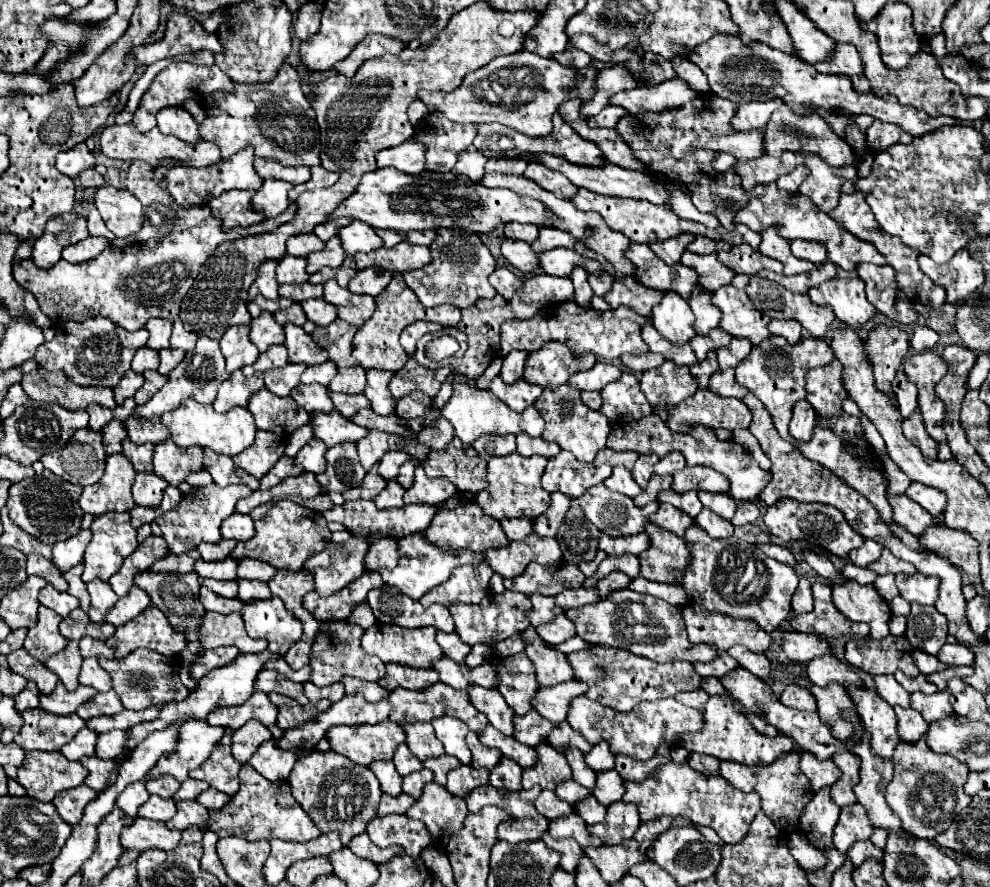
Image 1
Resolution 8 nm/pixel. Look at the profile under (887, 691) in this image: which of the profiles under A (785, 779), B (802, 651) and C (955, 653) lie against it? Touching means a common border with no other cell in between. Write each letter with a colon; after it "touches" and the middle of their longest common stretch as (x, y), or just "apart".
A: apart
B: apart
C: apart

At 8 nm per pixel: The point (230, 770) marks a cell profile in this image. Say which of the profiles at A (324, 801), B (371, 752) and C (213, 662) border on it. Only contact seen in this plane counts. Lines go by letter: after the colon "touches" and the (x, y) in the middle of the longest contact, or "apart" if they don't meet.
A: apart
B: apart
C: apart

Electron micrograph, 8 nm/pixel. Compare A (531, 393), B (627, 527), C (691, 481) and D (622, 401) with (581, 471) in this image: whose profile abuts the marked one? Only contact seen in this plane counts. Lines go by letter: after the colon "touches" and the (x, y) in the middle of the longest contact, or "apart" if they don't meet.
A: apart
B: touches (588, 489)
C: apart
D: apart

